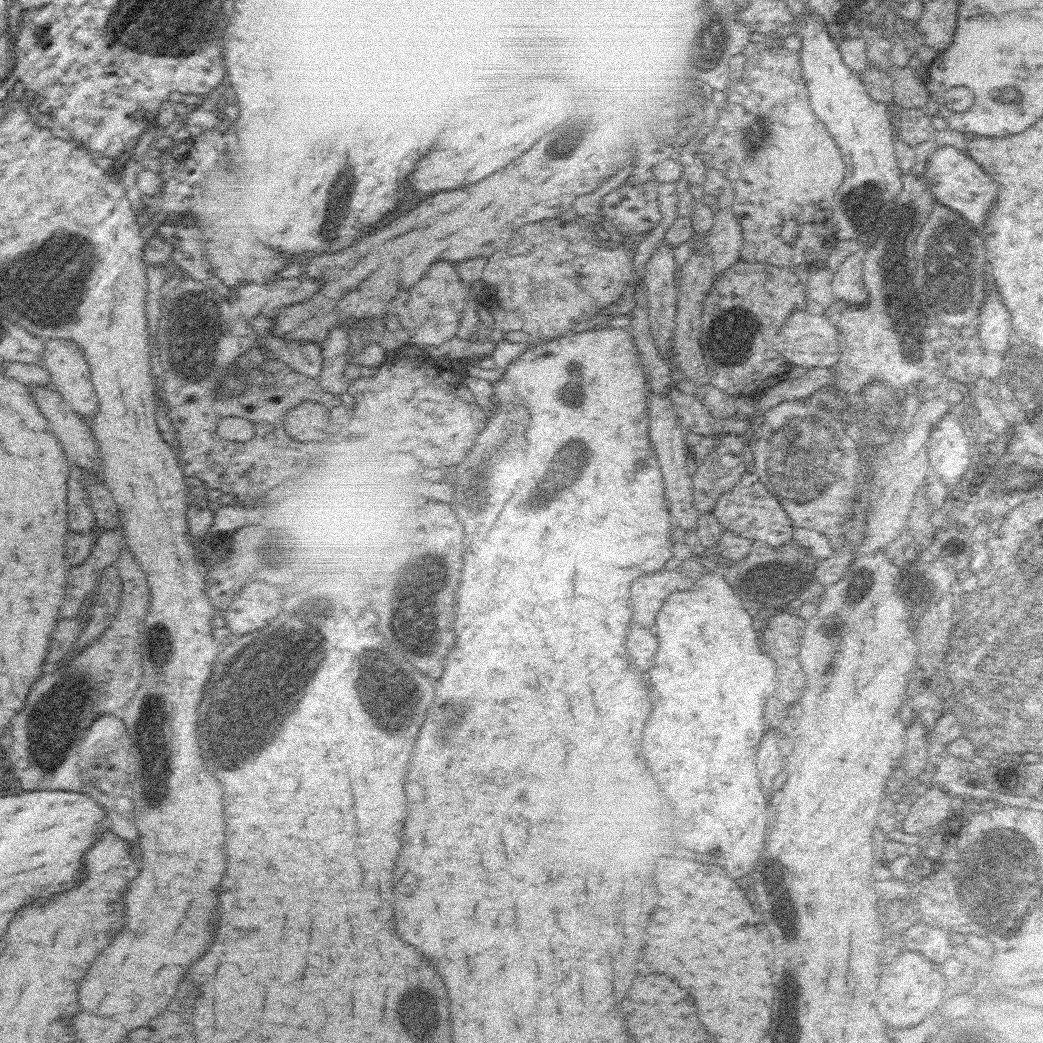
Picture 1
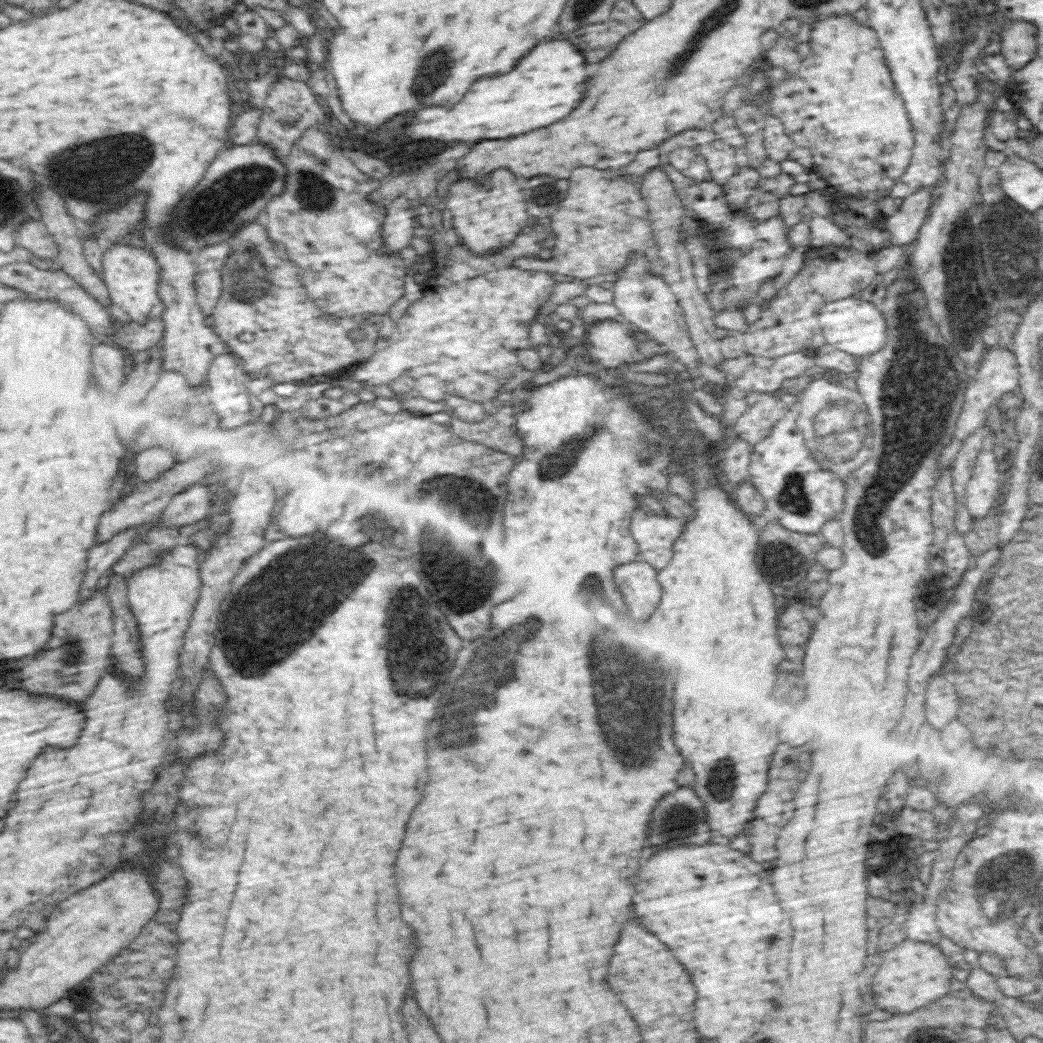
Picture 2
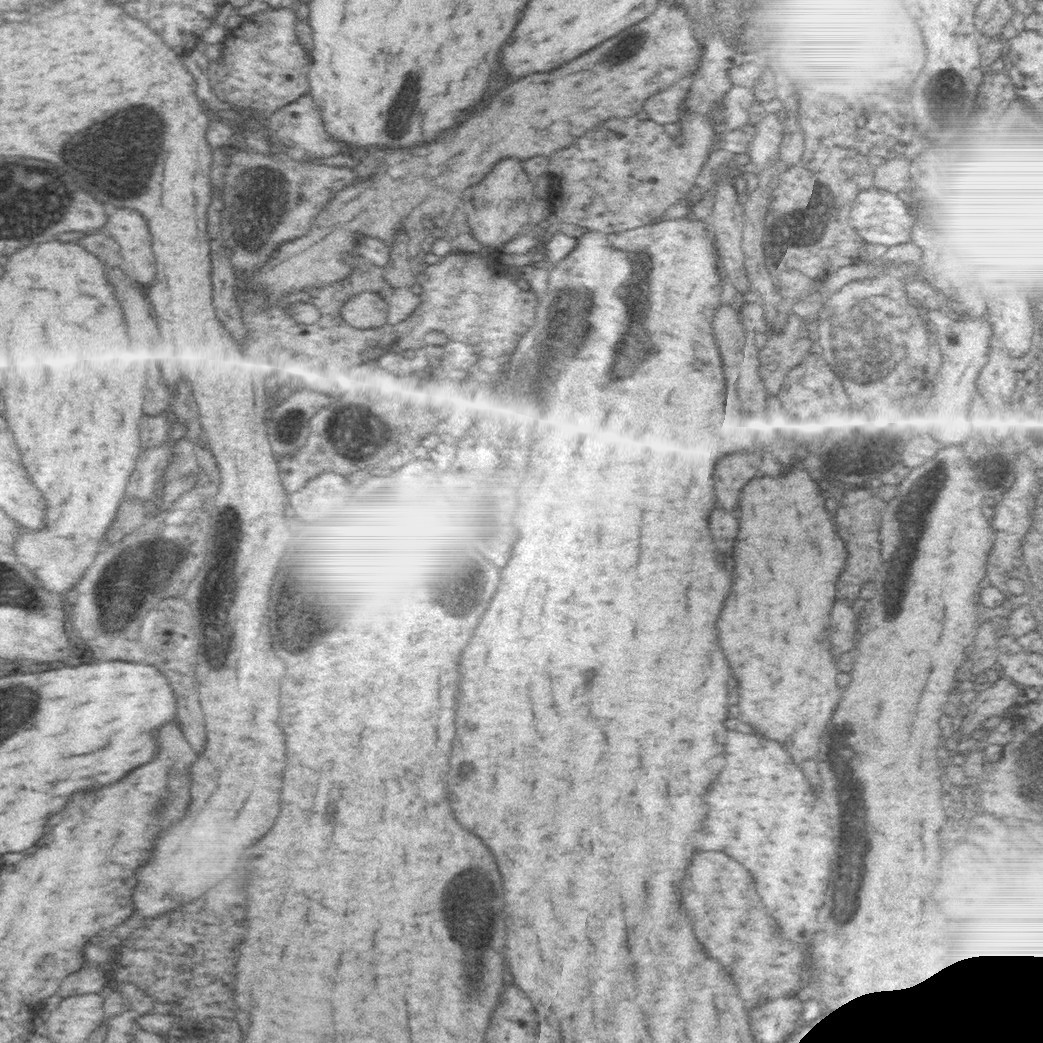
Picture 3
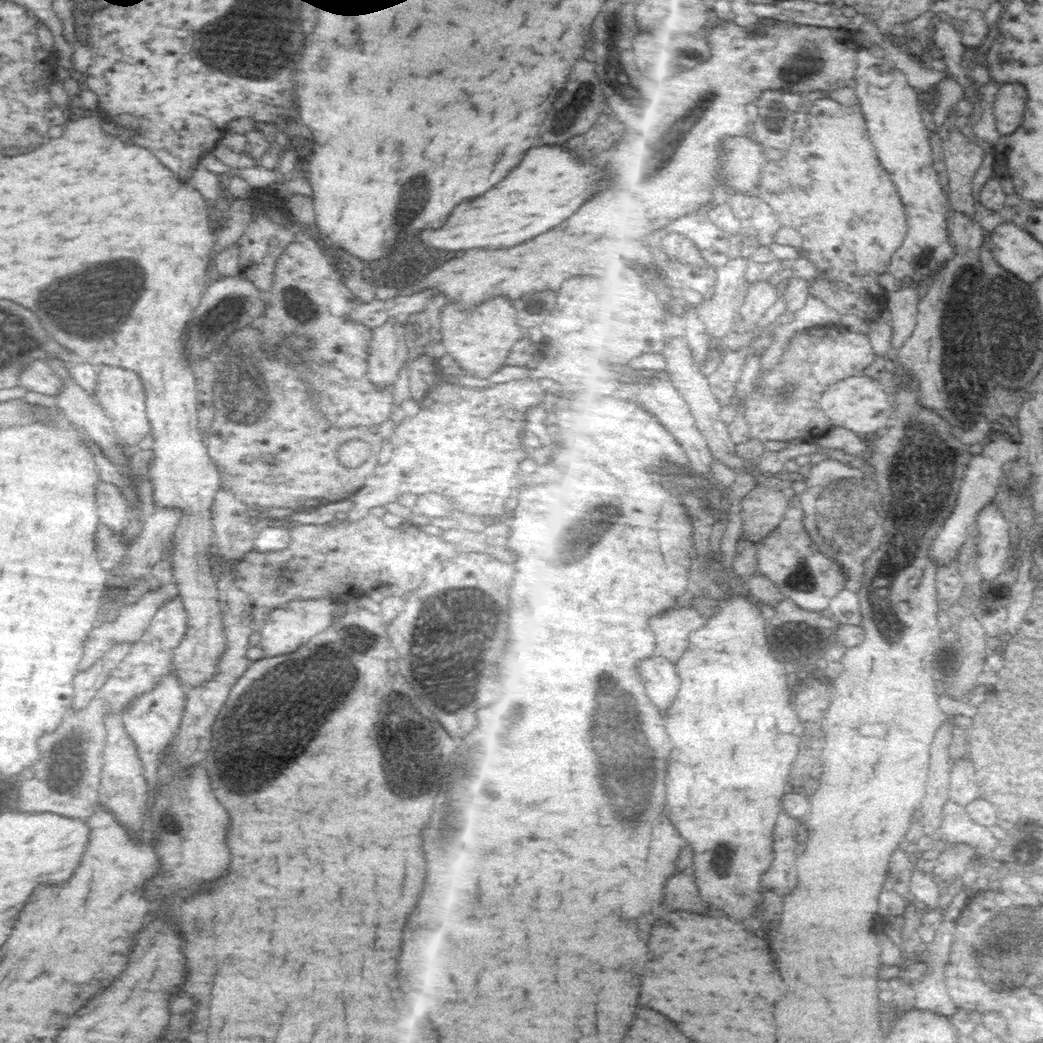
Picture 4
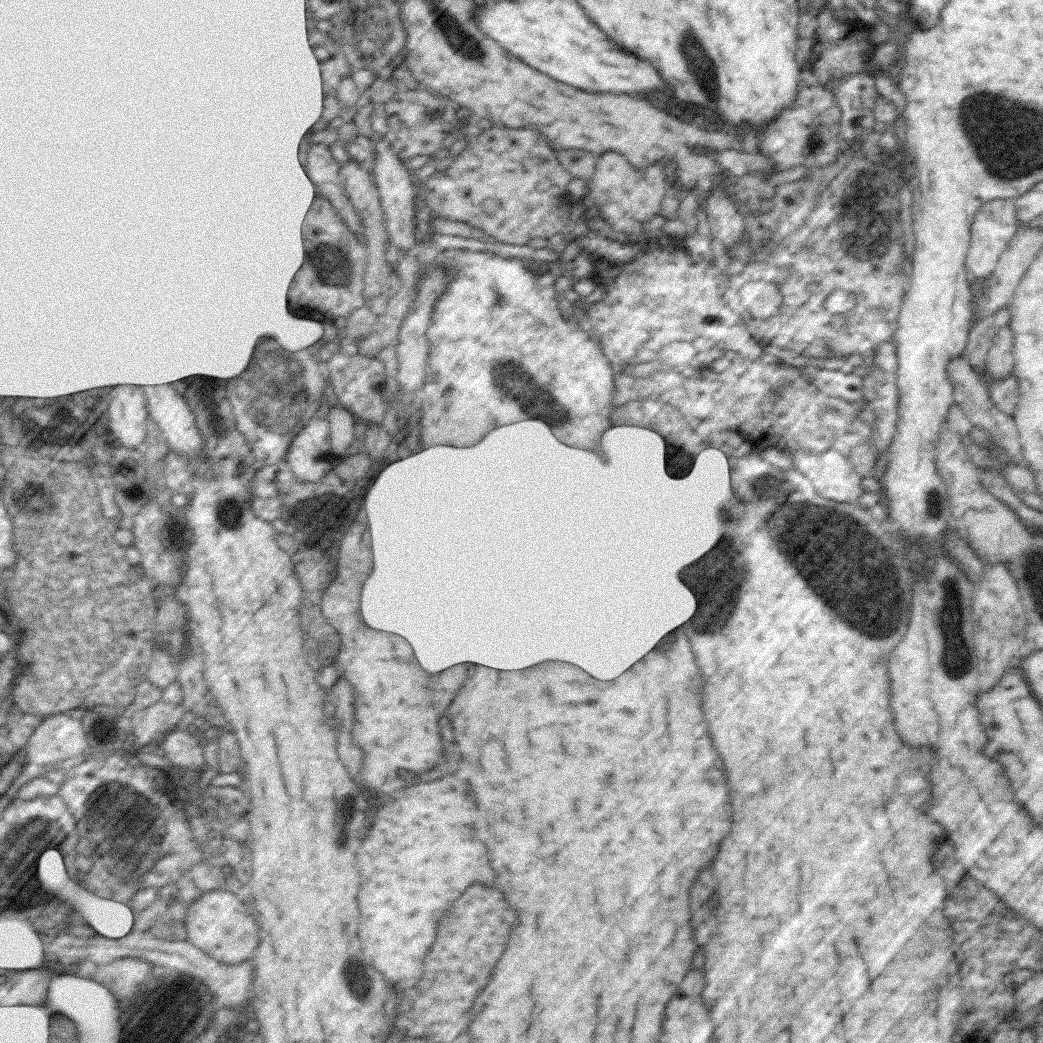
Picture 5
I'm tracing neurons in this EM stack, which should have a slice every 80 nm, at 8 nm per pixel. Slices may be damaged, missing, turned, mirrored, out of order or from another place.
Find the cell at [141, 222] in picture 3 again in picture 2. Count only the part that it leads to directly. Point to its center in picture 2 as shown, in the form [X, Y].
[133, 274]

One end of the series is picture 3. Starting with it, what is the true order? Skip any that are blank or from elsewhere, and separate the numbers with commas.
3, 1, 5, 4, 2

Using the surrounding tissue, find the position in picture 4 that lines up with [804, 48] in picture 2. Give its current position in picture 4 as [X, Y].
[794, 130]

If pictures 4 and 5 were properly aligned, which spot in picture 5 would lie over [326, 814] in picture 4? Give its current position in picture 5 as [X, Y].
[795, 658]

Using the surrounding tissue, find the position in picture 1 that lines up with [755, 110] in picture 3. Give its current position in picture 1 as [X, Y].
[683, 207]

